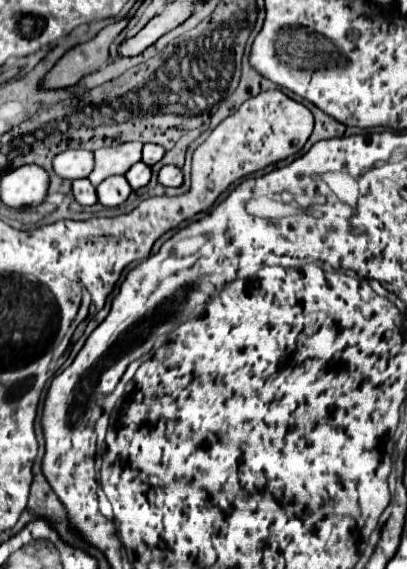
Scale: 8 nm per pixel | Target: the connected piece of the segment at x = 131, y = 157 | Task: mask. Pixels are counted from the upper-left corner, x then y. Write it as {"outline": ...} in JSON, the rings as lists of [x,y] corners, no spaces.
{"outline":[[[125,142],[119,146],[95,150],[93,152],[95,168],[89,176],[93,186],[97,186],[99,182],[103,182],[109,176],[125,174],[133,164],[141,162],[141,148],[143,148],[143,142]]]}

